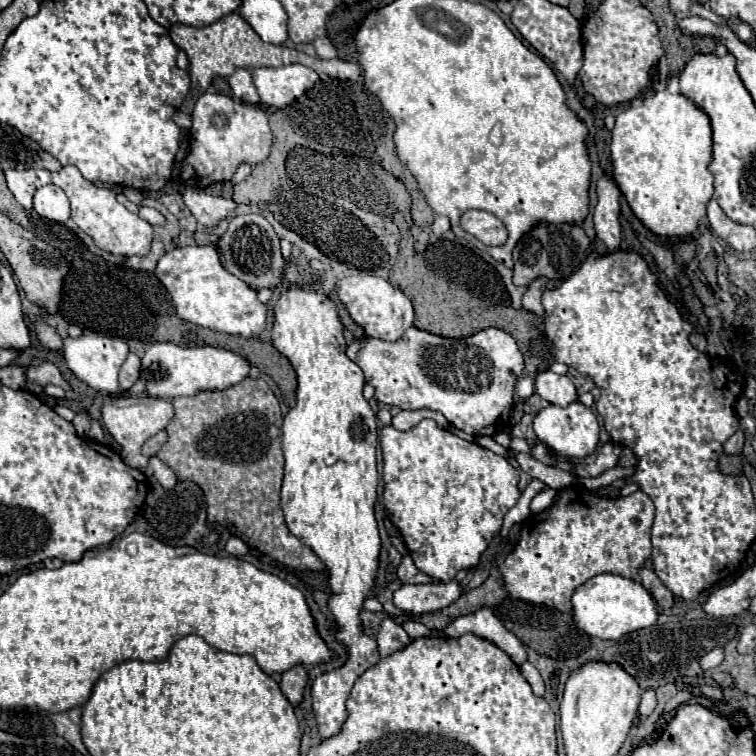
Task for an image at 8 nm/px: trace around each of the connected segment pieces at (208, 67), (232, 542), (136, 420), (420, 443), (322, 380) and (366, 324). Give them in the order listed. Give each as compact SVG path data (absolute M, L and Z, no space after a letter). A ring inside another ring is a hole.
M239 12L227 14L221 20L217 20L211 26L203 26L203 28L193 28L193 26L185 26L185 24L175 24L169 28L169 36L175 42L177 48L181 48L187 58L189 58L189 76L191 76L191 90L189 96L197 98L201 92L207 90L209 82L215 76L231 76L237 68L259 68L259 66L282 66L293 63L305 64L309 68L313 68L317 74L327 74L331 78L345 78L345 80L359 80L361 76L361 68L359 64L351 62L351 60L321 60L321 58L313 58L307 56L303 52L295 49L287 48L283 45L273 45L263 42L255 30L241 18Z
M231 536L229 538L229 542L227 542L227 546L225 546L225 550L229 552L229 554L233 554L233 556L245 556L247 552L249 552L249 546L241 540L241 538L237 538L237 536Z
M139 396L139 398L117 398L113 402L105 402L101 406L101 422L109 430L109 434L121 444L121 458L127 466L145 472L149 458L142 455L139 450L143 442L157 432L165 430L169 420L173 418L173 404L167 398L153 398L153 396Z
M421 420L417 426L413 426L411 430L407 432L401 432L401 430L395 430L391 426L383 428L381 434L379 434L379 442L381 442L381 450L383 450L383 480L385 480L385 492L383 492L383 504L385 508L393 514L393 524L399 528L405 544L407 544L407 550L415 562L415 566L425 572L427 576L431 578L437 578L439 582L449 582L455 578L455 574L459 570L469 570L469 568L475 568L475 540L479 538L479 550L487 550L487 546L491 544L491 540L495 538L495 534L501 530L501 524L503 524L503 516L517 504L521 492L517 488L519 484L519 472L509 464L507 458L503 456L497 456L493 454L491 450L487 448L481 448L479 444L475 442L467 442L455 434L451 434L449 430L441 430L433 420Z
M291 246L289 266L279 286L285 286L273 306L273 346L289 358L297 372L297 404L285 416L282 452L285 478L281 488L281 508L289 530L303 540L329 568L333 596L329 608L339 626L337 638L347 644L349 660L343 668L319 676L313 682L313 712L319 722L321 738L339 732L347 710L345 700L365 670L379 662L377 642L361 634L359 610L363 598L371 596L379 558L379 530L373 514L377 500L377 416L363 396L363 372L345 354L347 342L337 304L323 292L323 276L317 272L303 274L297 270L299 246ZM309 282L309 288L301 288Z
M349 276L341 278L337 282L337 292L339 300L351 314L351 318L365 330L367 336L387 340L387 342L397 342L405 330L413 326L415 312L411 306L411 300L395 286L391 286L385 278L379 276Z

